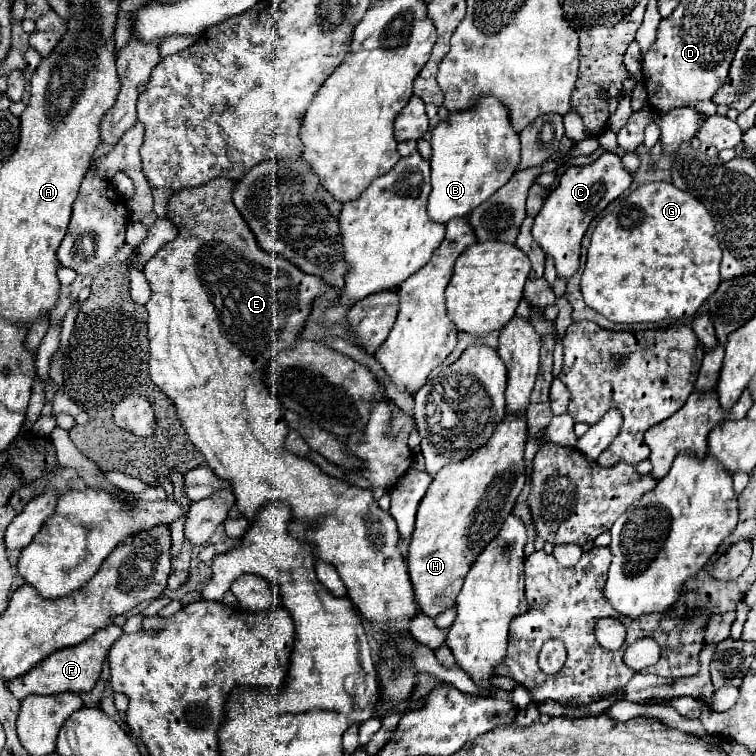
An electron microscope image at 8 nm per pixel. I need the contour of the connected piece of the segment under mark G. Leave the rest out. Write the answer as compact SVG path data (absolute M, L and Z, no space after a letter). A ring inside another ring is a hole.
M649 182L629 194L623 210L599 220L581 276L581 294L589 308L613 322L687 318L717 290L721 254L705 206L673 184Z

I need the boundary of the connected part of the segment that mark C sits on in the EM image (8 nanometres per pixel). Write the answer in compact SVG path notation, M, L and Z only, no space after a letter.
M603 152L589 166L569 166L559 178L559 186L549 194L541 212L535 216L531 234L537 246L549 256L557 268L557 276L569 280L579 270L581 240L591 220L631 184L631 174L623 170L621 158L615 152Z

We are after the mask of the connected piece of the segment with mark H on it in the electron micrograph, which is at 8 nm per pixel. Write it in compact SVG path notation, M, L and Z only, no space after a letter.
M505 416L485 450L477 450L473 458L465 458L459 464L449 464L441 474L433 476L433 482L419 504L407 554L415 602L425 616L435 618L455 606L455 598L461 592L471 564L499 534L501 524L511 514L525 484L525 442L525 416Z

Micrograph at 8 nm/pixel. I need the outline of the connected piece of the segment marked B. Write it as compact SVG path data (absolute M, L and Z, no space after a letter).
M481 98L481 106L477 106L477 110L465 110L461 114L449 116L445 122L439 122L437 128L433 130L431 148L433 148L431 156L433 190L429 194L427 214L433 222L441 224L447 224L453 218L463 218L479 204L489 200L513 176L519 162L519 136L509 126L509 116L505 114L505 108L501 108L497 98Z

